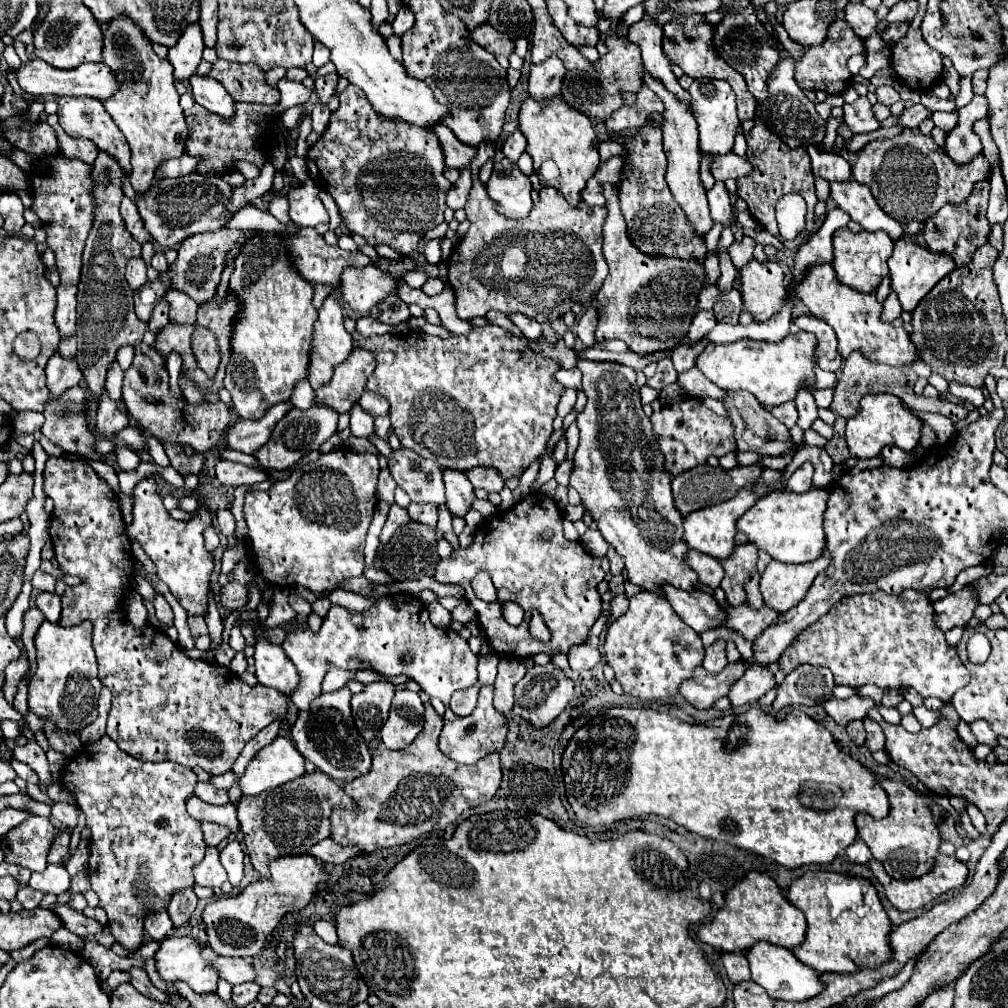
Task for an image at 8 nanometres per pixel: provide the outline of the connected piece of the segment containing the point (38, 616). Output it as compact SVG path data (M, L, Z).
M30 607L28 611L26 611L26 615L24 615L24 633L22 633L22 643L24 643L24 647L26 647L26 655L28 655L28 659L32 657L36 657L36 651L34 651L34 635L36 635L36 631L38 631L38 627L42 625L42 621L44 621L46 617L40 613L40 609L36 609L36 607Z

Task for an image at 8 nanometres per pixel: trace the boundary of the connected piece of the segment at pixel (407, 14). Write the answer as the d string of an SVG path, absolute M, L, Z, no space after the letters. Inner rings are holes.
M400 5L400 9L398 9L398 15L396 15L396 19L392 21L392 29L394 29L394 33L398 35L398 37L402 37L408 29L412 29L414 27L414 13L406 7L406 5Z

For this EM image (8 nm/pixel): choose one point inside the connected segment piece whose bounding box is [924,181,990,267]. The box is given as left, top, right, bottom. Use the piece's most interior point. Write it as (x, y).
(958, 230)

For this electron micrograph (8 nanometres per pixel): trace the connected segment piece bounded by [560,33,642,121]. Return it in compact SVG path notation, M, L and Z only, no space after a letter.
M610 33L606 37L606 47L608 47L608 55L600 57L600 61L594 63L592 77L584 77L584 73L568 71L566 79L564 79L564 89L560 93L562 99L568 101L568 105L586 113L590 119L600 119L600 121L606 121L616 109L620 109L624 105L620 91L636 93L642 85L640 47L636 47L632 41L628 41L626 35L620 37L616 33Z

